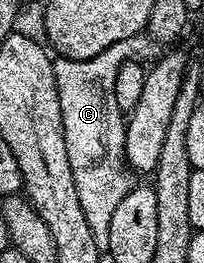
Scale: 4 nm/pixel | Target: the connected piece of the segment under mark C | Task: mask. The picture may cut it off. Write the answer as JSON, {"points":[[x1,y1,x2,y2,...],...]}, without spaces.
{"points":[[133,35,116,45,108,45,104,53,96,53,91,59,54,59,54,76,60,97,60,113,64,125,64,145,68,145,68,162,72,165,72,178,76,180,76,194,80,197,80,209,88,217,90,228,101,232,112,221,116,205,136,186,135,172,131,171,126,161,124,137,126,119,120,105,116,105,116,73,122,63,131,61,154,61,159,58,160,47,149,35]]}

